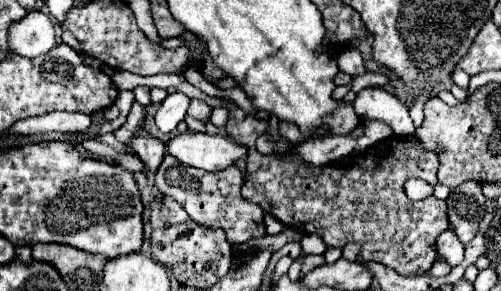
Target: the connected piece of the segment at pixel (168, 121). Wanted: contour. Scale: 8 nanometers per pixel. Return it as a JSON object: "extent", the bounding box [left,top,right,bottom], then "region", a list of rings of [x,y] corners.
{"extent":[156,92,190,133],"region":[[[175,92],[164,99],[156,113],[156,125],[162,133],[170,133],[176,125],[186,117],[186,109],[190,105],[190,97],[183,93]]]}

